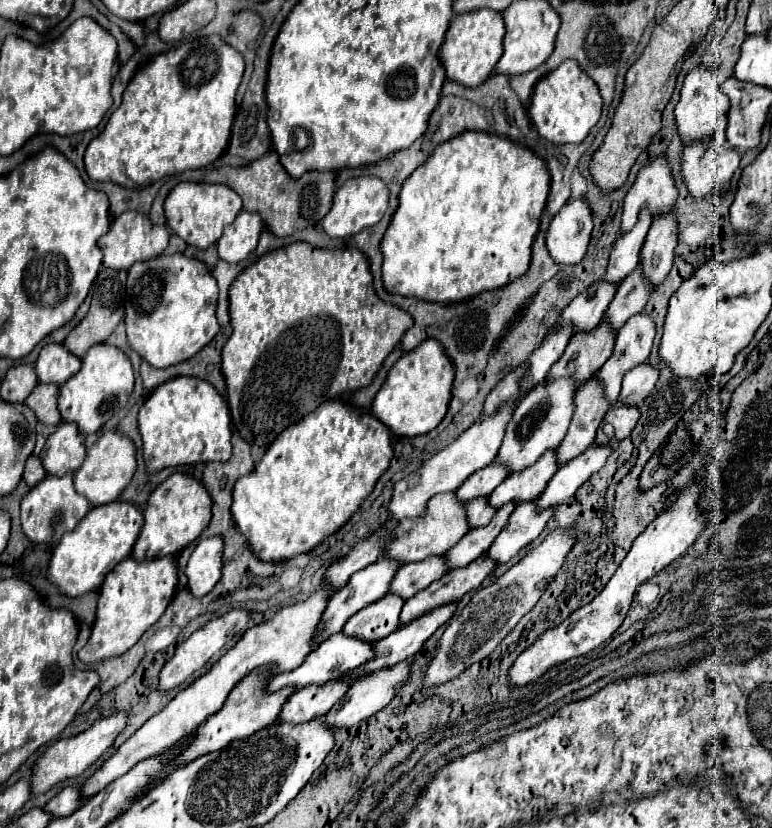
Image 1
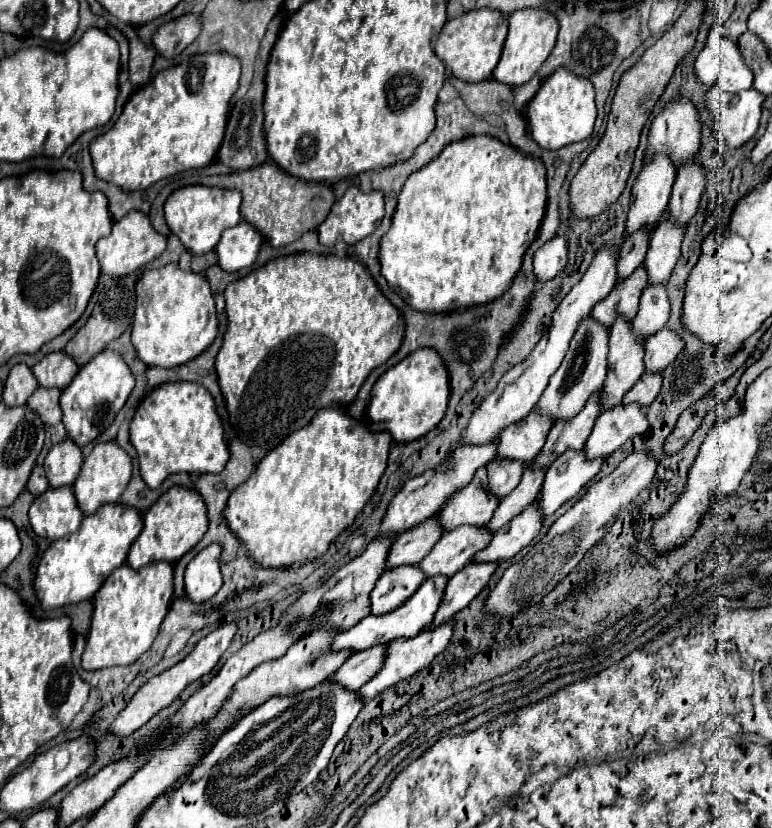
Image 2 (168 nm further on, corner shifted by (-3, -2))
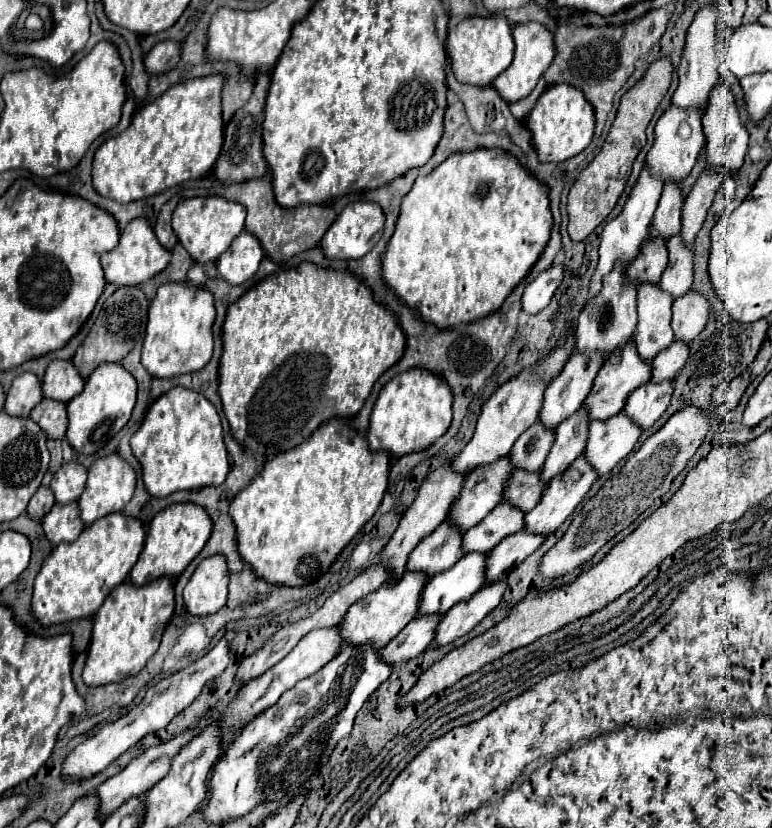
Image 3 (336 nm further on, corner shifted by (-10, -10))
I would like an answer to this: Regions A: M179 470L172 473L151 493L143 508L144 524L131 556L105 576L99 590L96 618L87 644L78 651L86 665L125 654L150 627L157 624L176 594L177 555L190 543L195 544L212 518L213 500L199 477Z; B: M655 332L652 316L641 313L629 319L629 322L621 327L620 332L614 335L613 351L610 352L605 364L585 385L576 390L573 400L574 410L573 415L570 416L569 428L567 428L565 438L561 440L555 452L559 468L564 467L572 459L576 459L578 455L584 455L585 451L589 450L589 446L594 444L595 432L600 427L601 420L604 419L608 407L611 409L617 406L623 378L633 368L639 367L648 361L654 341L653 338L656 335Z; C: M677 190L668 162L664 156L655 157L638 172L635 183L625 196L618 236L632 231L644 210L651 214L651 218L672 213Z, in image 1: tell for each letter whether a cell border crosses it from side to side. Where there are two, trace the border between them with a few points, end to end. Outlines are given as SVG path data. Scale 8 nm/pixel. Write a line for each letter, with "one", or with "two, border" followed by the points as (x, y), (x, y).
A: two, border (176, 555), (172, 553), (148, 559), (135, 559), (131, 556)
B: two, border (596, 373), (598, 388), (607, 407)
C: one

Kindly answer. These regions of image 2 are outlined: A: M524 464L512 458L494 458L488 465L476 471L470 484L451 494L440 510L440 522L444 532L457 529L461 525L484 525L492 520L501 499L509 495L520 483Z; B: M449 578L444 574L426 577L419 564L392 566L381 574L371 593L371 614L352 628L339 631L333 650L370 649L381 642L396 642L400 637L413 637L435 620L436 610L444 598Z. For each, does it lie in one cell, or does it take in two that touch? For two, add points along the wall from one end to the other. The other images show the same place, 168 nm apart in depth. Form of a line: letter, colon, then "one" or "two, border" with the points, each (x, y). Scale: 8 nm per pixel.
A: two, border (485, 465), (487, 475), (486, 487), (500, 499)
B: two, border (426, 577), (409, 597), (394, 608), (387, 612), (371, 614)

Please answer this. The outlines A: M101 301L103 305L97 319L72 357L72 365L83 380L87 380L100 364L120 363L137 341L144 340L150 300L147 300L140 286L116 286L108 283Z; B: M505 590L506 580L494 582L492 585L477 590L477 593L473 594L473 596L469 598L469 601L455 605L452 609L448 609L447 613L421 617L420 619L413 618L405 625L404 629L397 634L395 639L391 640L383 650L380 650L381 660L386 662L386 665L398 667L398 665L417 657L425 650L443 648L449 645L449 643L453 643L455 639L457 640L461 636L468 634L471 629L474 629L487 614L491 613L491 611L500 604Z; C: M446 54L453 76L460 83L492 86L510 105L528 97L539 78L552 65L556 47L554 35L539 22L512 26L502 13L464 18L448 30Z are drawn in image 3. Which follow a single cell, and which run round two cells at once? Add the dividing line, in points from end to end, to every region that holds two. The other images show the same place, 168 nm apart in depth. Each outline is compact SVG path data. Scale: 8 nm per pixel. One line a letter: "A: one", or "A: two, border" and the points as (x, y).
A: one
B: two, border (442, 615), (436, 624), (433, 631), (433, 639), (426, 647), (427, 649)
C: two, border (512, 26), (512, 60), (492, 81), (492, 85)

